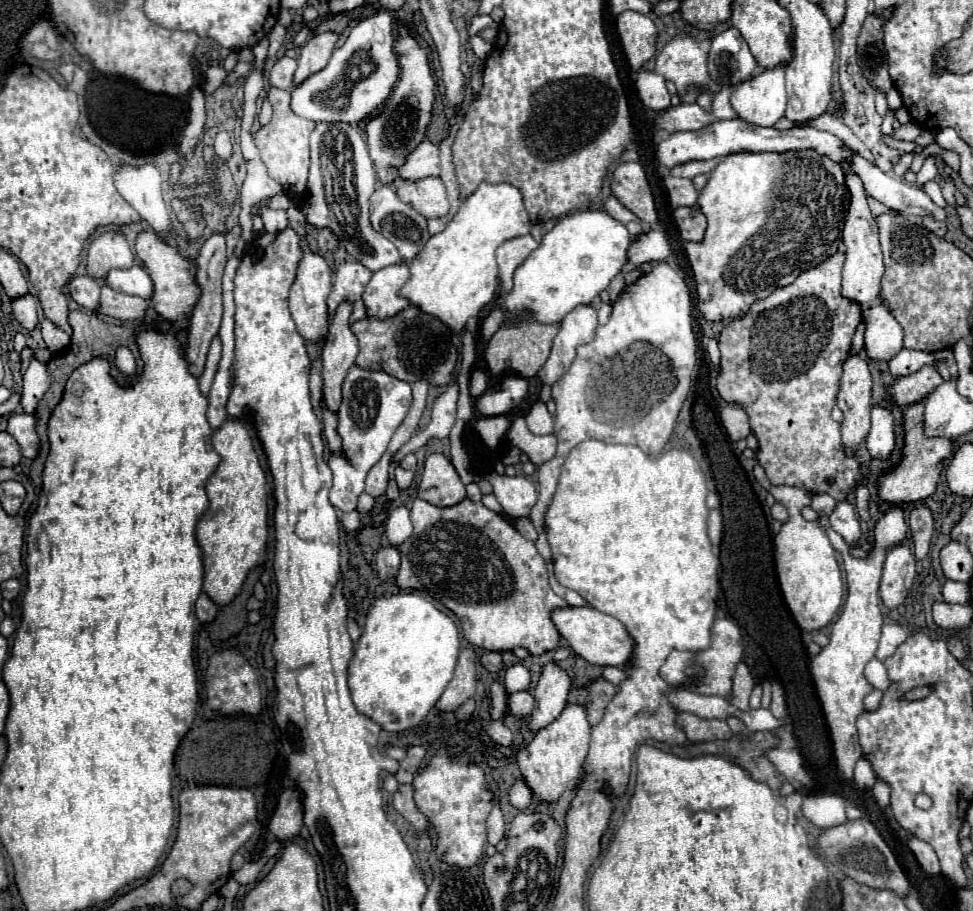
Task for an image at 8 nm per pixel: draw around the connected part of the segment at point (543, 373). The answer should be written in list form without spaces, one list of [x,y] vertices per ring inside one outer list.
[[[591,305],[577,307],[577,311],[571,311],[561,321],[559,333],[553,339],[551,355],[545,367],[539,371],[539,379],[543,385],[553,385],[567,373],[571,363],[575,361],[577,347],[593,341],[595,329],[597,329],[597,311]]]

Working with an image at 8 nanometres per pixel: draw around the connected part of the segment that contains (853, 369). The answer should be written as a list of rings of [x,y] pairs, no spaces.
[[[859,355],[847,357],[843,363],[837,405],[845,415],[841,423],[843,449],[845,455],[853,455],[871,429],[871,373]]]

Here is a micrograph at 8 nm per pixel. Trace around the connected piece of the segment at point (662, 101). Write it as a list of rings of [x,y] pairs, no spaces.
[[[639,71],[637,73],[637,93],[639,99],[643,101],[645,107],[655,109],[655,111],[663,111],[667,109],[669,103],[669,91],[665,87],[665,79],[661,75],[657,75],[655,71]]]

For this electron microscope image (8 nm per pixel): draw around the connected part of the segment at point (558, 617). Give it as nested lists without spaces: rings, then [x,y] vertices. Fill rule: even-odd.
[[[563,607],[551,611],[551,621],[555,623],[559,635],[569,643],[569,647],[585,661],[593,665],[613,665],[619,669],[627,665],[633,649],[633,639],[629,639],[629,633],[615,617],[605,615],[593,607]]]

